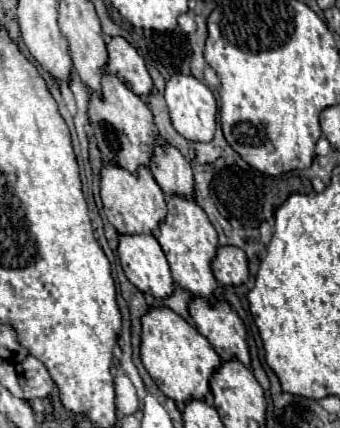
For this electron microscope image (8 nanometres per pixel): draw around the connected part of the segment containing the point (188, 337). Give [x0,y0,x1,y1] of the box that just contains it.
[142,308,222,406]

